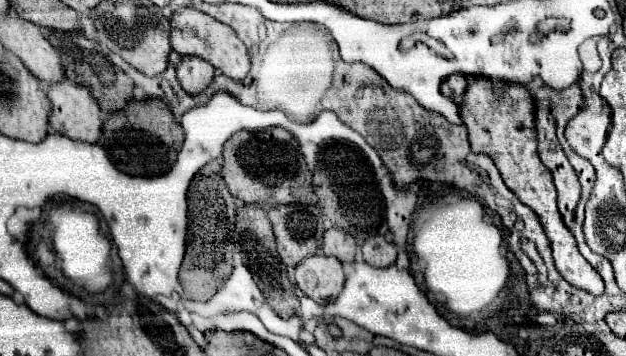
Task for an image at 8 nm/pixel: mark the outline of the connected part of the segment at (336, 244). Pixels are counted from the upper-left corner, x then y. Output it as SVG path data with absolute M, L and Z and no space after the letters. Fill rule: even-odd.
M329 229L323 237L323 253L337 257L341 263L353 263L355 259L355 239L341 229Z

